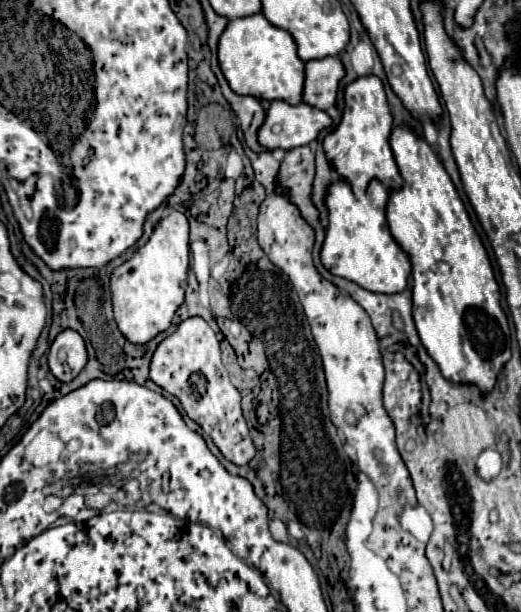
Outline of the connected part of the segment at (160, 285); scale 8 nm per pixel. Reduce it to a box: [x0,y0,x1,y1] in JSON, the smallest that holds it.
[110,210,188,346]

